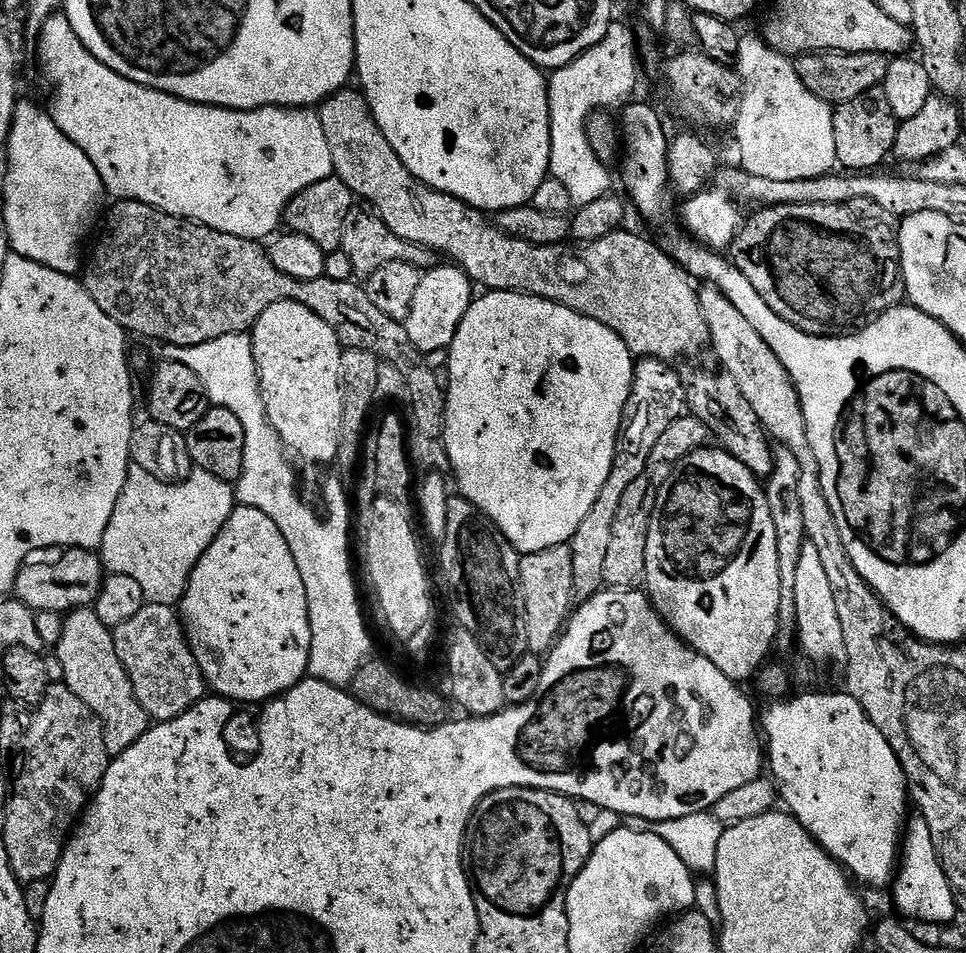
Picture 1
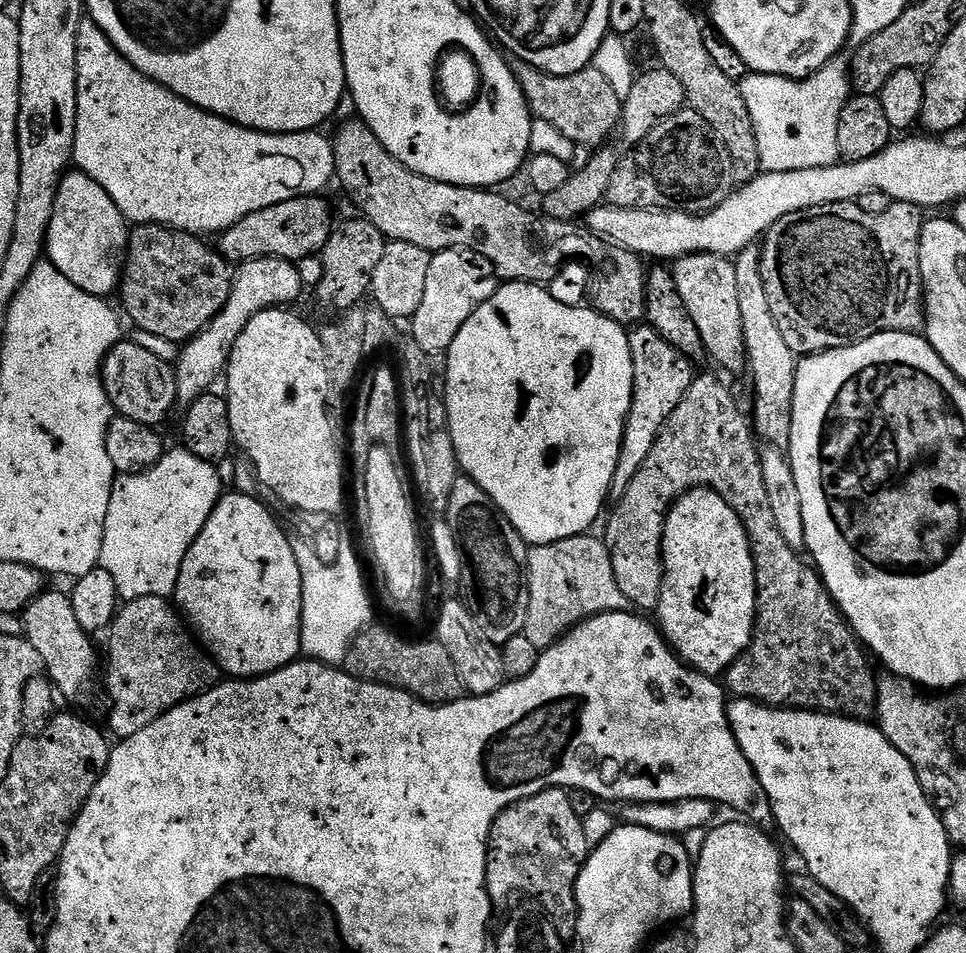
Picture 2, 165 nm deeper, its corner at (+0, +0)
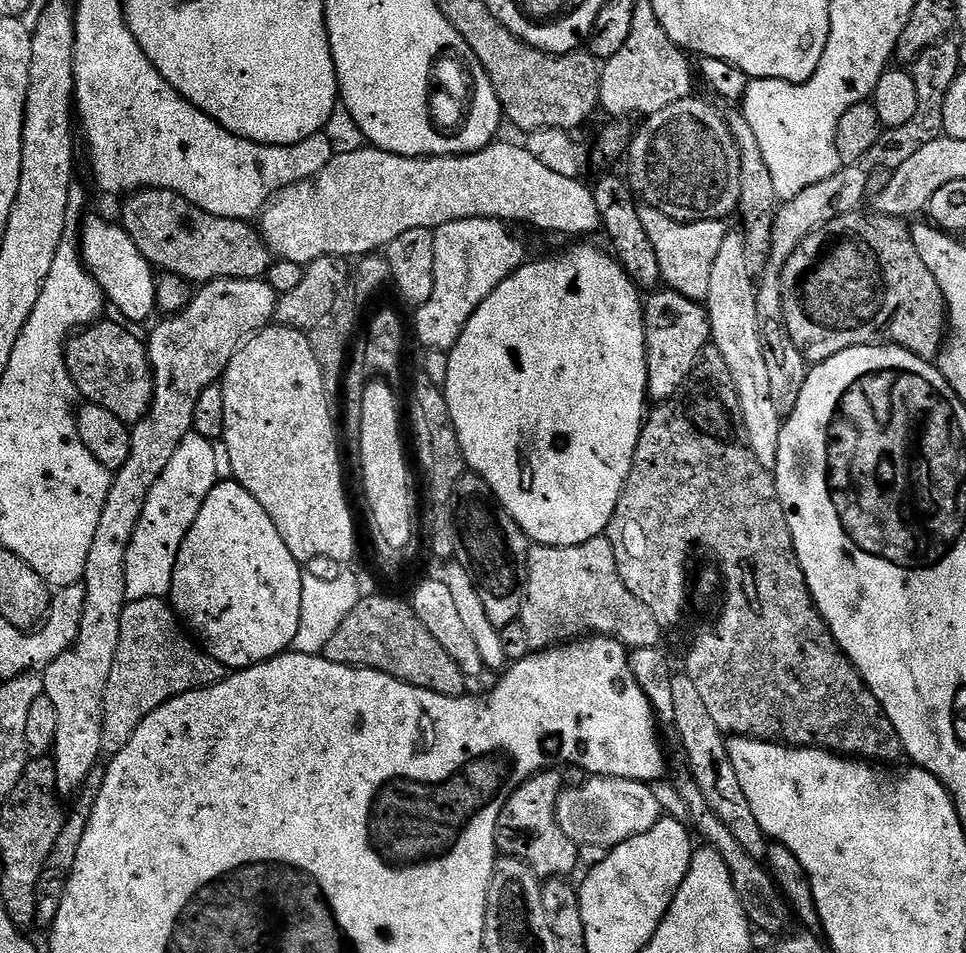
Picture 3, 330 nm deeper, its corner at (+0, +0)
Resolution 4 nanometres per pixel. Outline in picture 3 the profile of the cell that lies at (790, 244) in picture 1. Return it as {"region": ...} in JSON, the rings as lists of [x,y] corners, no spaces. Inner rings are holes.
{"region":[[[861,210],[846,214],[842,218],[834,218],[829,224],[818,229],[817,232],[809,234],[800,243],[798,250],[794,250],[794,254],[790,254],[790,262],[786,262],[786,266],[782,270],[782,306],[786,318],[786,330],[790,334],[794,346],[798,346],[798,350],[804,359],[812,366],[834,358],[834,354],[842,354],[842,350],[882,343],[894,344],[898,348],[910,350],[910,354],[914,354],[918,358],[935,361],[939,357],[940,349],[944,346],[946,325],[949,323],[948,308],[944,305],[942,290],[938,286],[938,282],[934,282],[934,274],[930,274],[926,262],[922,262],[918,250],[914,250],[911,227],[899,216],[882,216],[879,214],[867,216],[866,212]]]}

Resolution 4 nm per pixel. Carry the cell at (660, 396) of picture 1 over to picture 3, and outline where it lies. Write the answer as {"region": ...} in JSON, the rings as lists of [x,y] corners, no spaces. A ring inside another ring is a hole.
{"region":[[[656,290],[644,300],[644,337],[648,400],[663,402],[675,398],[712,339],[708,309],[701,301],[691,300],[671,290]]]}

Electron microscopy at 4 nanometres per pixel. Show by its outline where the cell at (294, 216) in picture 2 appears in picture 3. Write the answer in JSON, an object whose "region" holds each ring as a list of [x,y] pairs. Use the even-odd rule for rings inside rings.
{"region":[[[142,188],[131,193],[125,200],[128,201],[125,202],[119,219],[130,238],[134,238],[134,246],[142,250],[153,269],[164,274],[181,276],[183,280],[196,286],[209,284],[212,280],[258,280],[267,277],[274,253],[260,235],[259,227],[255,223],[215,216],[194,206],[194,202],[190,202],[182,194],[165,188]]]}

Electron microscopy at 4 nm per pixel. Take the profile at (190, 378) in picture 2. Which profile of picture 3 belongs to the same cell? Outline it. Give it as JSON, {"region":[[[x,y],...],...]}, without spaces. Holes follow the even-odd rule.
{"region":[[[264,278],[212,280],[193,295],[192,301],[183,310],[165,315],[164,321],[153,330],[152,337],[147,337],[148,357],[152,363],[154,378],[152,409],[132,428],[130,458],[126,458],[126,466],[122,466],[120,471],[113,475],[110,494],[102,506],[102,518],[98,518],[98,534],[94,534],[94,543],[90,545],[90,554],[86,558],[86,570],[82,581],[86,590],[86,606],[82,606],[82,626],[78,630],[78,638],[74,646],[66,650],[66,654],[54,658],[54,662],[50,662],[42,672],[43,695],[48,696],[50,702],[54,702],[54,710],[58,714],[54,763],[56,790],[61,797],[68,798],[79,792],[90,770],[97,767],[102,760],[102,722],[106,682],[110,682],[114,654],[118,654],[122,610],[129,601],[126,594],[126,550],[130,550],[130,542],[134,538],[138,518],[142,518],[146,498],[150,498],[150,490],[154,490],[154,482],[158,482],[162,470],[170,466],[170,458],[174,458],[174,450],[178,450],[182,438],[186,438],[186,434],[192,431],[194,405],[202,395],[202,390],[206,390],[206,386],[217,383],[223,377],[243,341],[273,323],[277,299],[275,290]]]}

